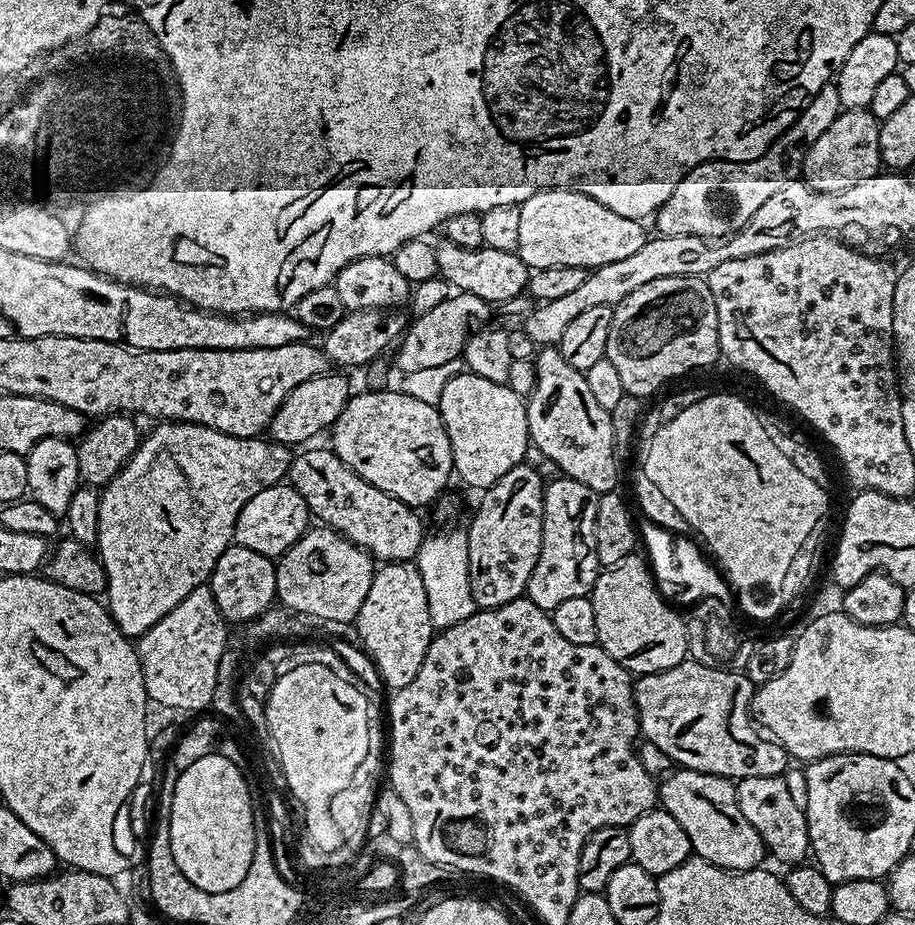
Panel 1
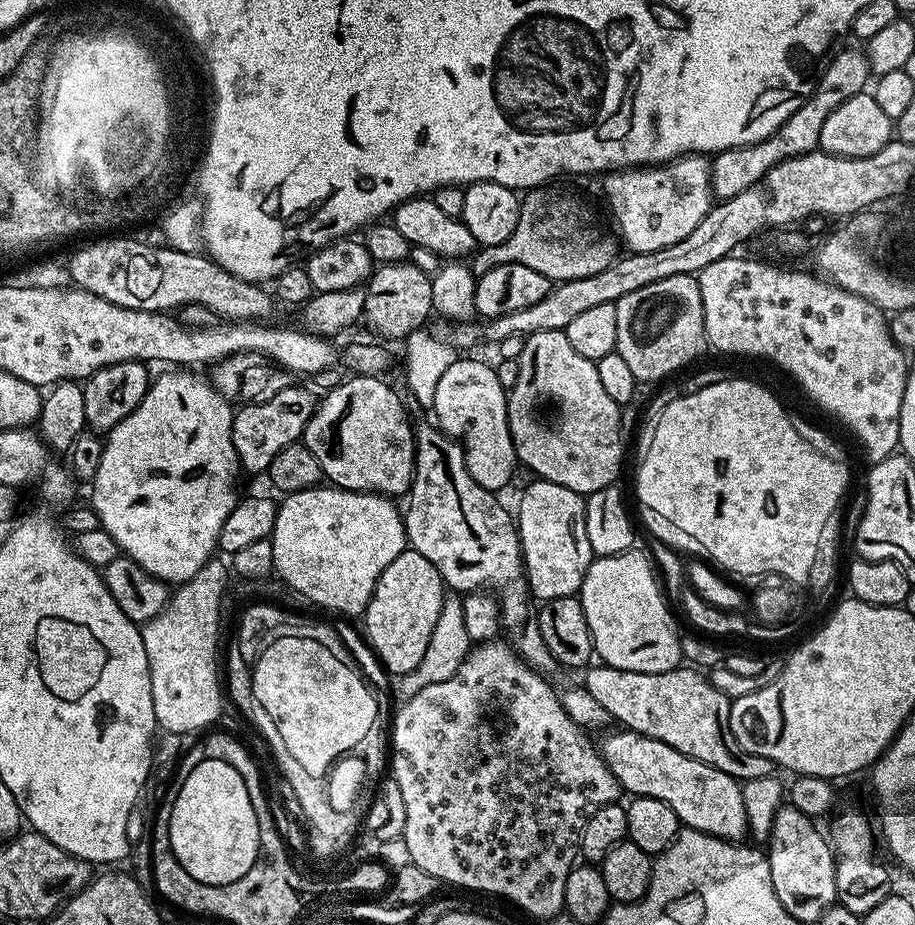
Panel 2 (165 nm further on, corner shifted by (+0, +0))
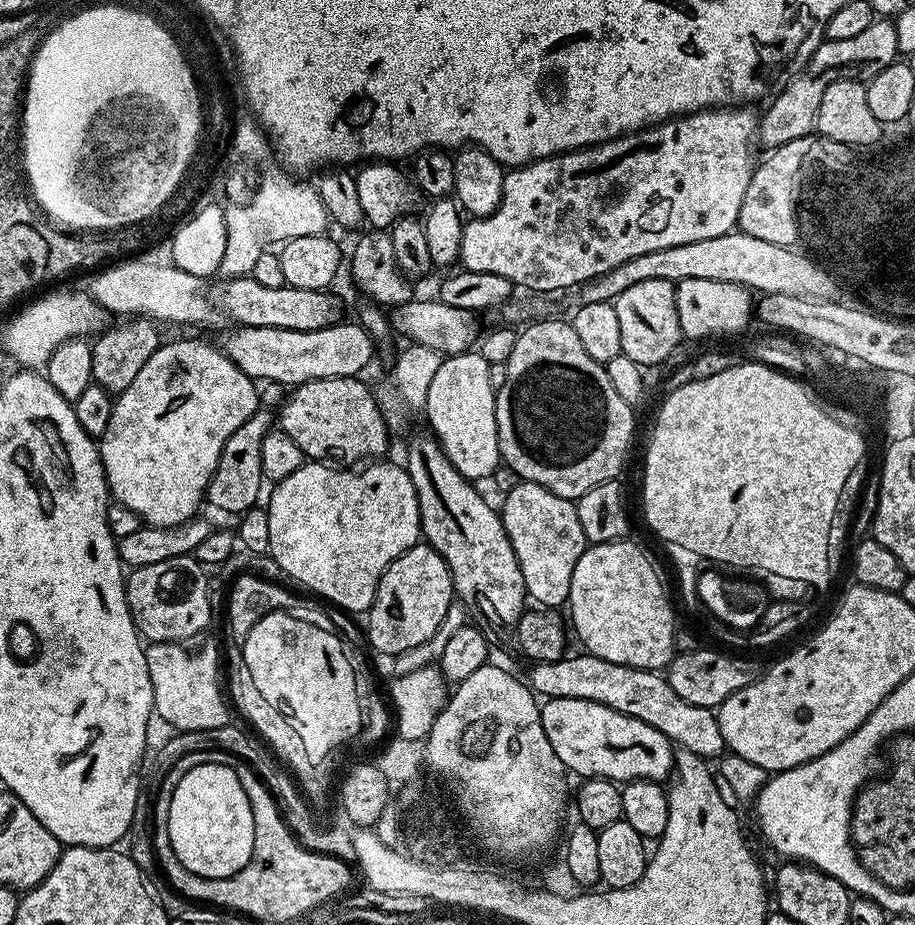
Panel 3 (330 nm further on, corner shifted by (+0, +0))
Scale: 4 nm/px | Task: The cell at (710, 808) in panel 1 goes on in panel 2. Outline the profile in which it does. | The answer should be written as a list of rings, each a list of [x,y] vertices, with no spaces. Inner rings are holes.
[[[616,731],[620,732],[607,733],[609,736],[604,744],[599,745],[599,749],[606,766],[610,766],[625,793],[632,792],[633,797],[649,796],[666,802],[683,827],[693,828],[708,836],[740,842],[749,835],[743,794],[739,787],[734,786],[730,774],[714,766],[706,766],[706,762],[698,762],[674,750],[674,746],[666,746],[666,742],[658,742],[637,732]]]

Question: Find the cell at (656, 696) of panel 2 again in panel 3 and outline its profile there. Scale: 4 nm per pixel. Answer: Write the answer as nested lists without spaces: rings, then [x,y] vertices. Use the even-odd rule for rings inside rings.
[[[568,654],[563,660],[533,663],[526,675],[528,687],[540,698],[582,698],[610,706],[630,718],[638,718],[654,726],[654,730],[662,730],[662,734],[666,734],[669,740],[686,752],[716,758],[725,751],[726,745],[716,721],[716,712],[678,698],[678,694],[670,690],[667,679],[659,671],[631,668],[606,662],[591,654],[583,655]]]

